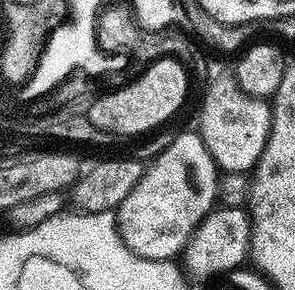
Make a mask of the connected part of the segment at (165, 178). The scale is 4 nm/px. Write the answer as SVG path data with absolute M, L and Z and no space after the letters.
M197 132L182 133L151 165L147 164L142 171L140 183L132 187L128 199L120 203L116 210L118 219L118 234L133 253L147 257L153 261L168 261L185 250L191 235L198 225L215 208L218 201L218 183L220 170L215 165L212 155L204 147L201 136Z

